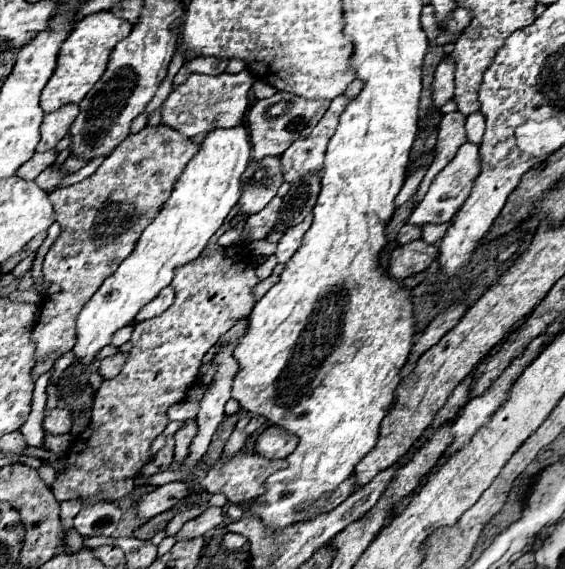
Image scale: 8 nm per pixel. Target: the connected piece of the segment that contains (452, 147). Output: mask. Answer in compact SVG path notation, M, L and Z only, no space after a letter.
M451 112L445 114L441 124L439 124L439 132L437 132L437 152L435 152L435 164L431 164L431 168L427 170L419 192L417 192L417 200L422 200L425 192L429 189L434 177L441 168L445 168L453 156L457 154L459 146L467 142L467 134L465 134L465 116L461 112Z

